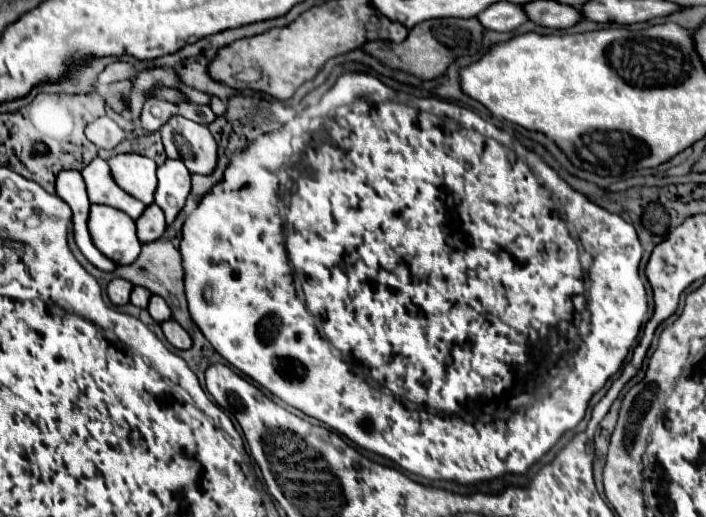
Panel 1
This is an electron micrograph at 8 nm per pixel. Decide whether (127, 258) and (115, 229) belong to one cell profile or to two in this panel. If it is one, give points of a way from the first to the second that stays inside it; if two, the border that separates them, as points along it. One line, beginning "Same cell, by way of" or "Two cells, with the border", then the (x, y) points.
Same cell, by way of (129, 252)

